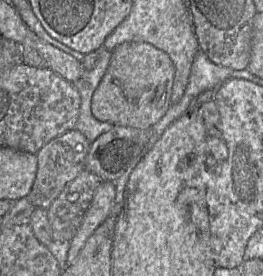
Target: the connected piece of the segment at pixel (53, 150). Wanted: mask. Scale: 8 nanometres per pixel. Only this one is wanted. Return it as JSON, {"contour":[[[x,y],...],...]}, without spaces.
{"contour":[[[71,129],[45,144],[37,153],[37,173],[27,198],[35,208],[48,209],[64,187],[85,169],[91,143],[77,129]]]}

